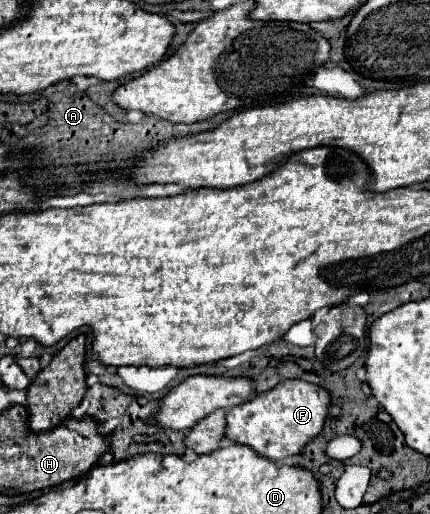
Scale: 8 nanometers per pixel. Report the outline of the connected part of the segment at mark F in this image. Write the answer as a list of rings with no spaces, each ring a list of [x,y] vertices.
[[[301,379],[281,381],[273,389],[255,395],[239,407],[233,407],[227,413],[225,437],[235,443],[253,447],[259,455],[269,457],[271,461],[281,461],[289,455],[299,453],[301,447],[305,447],[313,437],[321,433],[329,405],[331,395],[325,387]]]

